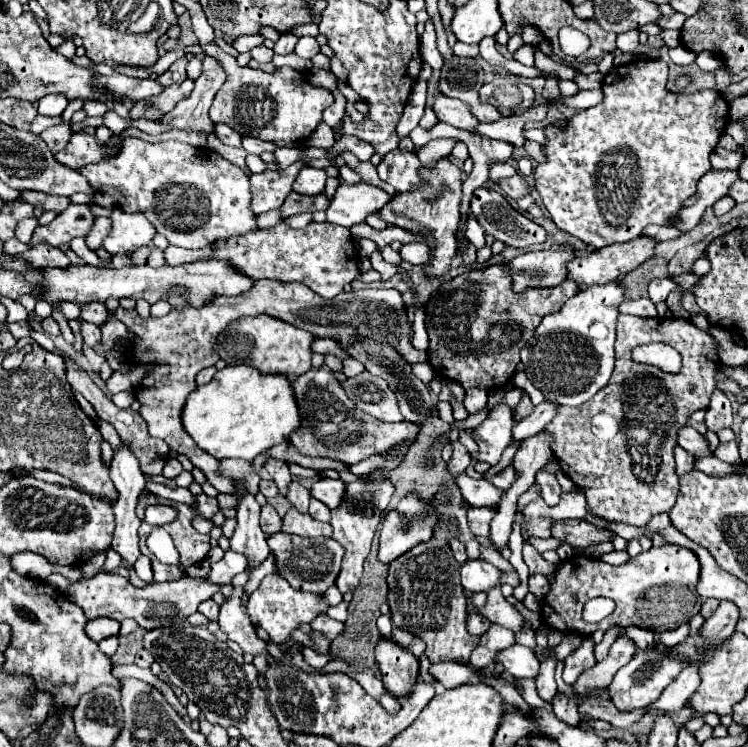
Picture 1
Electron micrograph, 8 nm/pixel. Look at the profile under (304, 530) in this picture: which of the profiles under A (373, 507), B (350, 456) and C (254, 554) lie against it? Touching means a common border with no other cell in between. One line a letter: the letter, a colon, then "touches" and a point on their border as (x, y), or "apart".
A: touches (331, 528)
B: apart
C: apart

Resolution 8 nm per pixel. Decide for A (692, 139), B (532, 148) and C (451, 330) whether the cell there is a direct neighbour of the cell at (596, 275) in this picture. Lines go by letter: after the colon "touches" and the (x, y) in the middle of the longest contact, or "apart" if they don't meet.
A: touches (618, 243)
B: apart
C: touches (574, 282)

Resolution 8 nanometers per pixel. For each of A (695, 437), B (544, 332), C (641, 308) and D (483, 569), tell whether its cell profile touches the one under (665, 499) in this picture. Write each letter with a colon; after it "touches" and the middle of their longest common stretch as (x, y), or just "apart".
A: touches (678, 433)
B: touches (611, 372)
C: touches (638, 315)
D: apart

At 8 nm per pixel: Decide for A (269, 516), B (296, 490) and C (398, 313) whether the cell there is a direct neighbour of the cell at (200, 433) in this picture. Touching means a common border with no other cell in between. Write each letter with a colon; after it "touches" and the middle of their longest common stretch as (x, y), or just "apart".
A: apart
B: apart
C: touches (190, 435)

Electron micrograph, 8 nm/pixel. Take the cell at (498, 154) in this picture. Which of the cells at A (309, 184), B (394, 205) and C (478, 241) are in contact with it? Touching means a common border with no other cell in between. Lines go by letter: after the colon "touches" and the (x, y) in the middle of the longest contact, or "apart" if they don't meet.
A: apart
B: touches (459, 213)
C: touches (465, 225)

